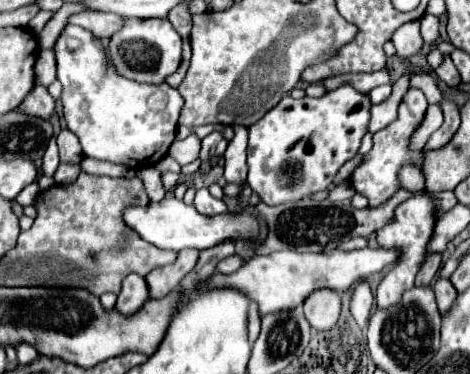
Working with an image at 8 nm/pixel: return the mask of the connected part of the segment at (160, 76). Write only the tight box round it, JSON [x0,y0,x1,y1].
[108,19,182,83]

